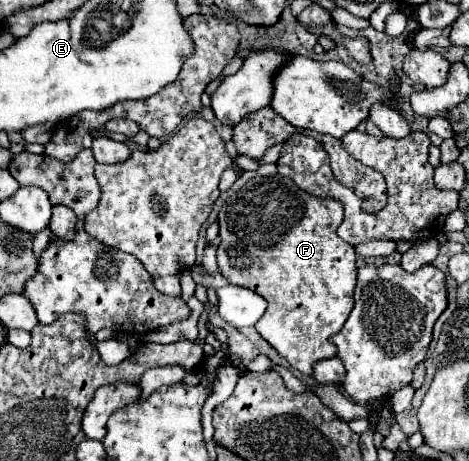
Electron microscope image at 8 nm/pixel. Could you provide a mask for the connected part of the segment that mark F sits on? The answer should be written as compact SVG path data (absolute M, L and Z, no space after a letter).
M272 175L272 177L254 177L250 179L240 191L232 193L226 203L222 205L220 213L218 213L218 225L220 225L220 239L222 243L218 245L218 251L216 251L216 261L218 261L218 269L220 273L232 283L232 285L240 285L240 287L248 287L252 291L256 291L258 295L262 295L266 301L268 301L268 309L266 309L266 315L260 317L260 321L256 323L256 331L294 367L298 369L300 373L304 375L312 375L312 367L316 361L322 361L322 359L330 359L336 355L336 345L330 343L330 337L334 333L338 333L342 329L342 323L346 321L346 317L350 315L352 307L354 307L354 299L352 299L352 291L354 291L354 285L356 285L356 253L354 253L354 247L344 243L338 235L336 235L336 229L340 227L342 223L342 203L336 201L336 199L328 199L328 197L314 197L314 195L308 195L306 191L302 191L292 179L284 177L284 175Z

